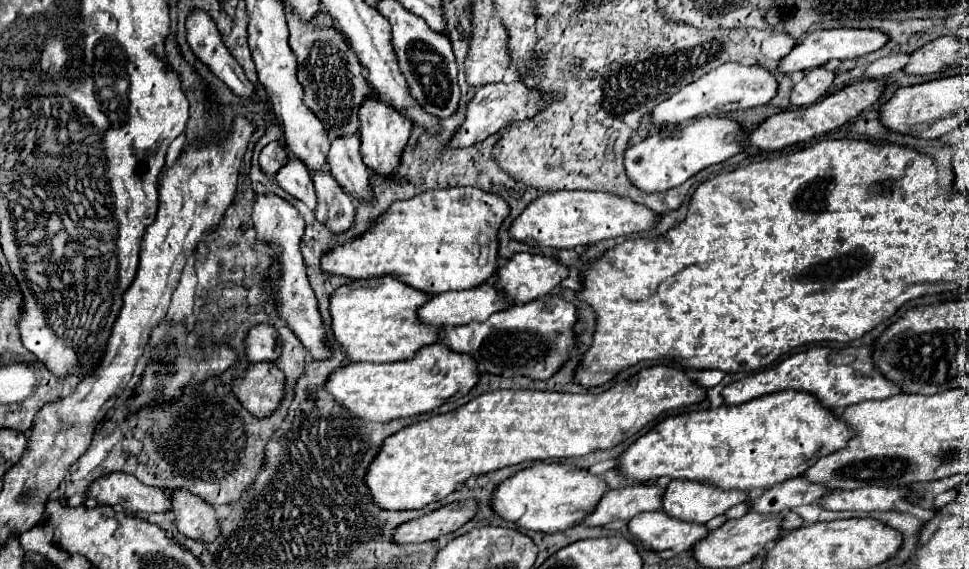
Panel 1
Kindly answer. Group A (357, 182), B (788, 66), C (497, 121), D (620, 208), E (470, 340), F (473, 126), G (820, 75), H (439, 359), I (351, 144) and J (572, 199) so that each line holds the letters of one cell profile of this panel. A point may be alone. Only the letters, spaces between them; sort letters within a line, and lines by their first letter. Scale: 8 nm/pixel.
A I
B
C F
D J
E
G
H

